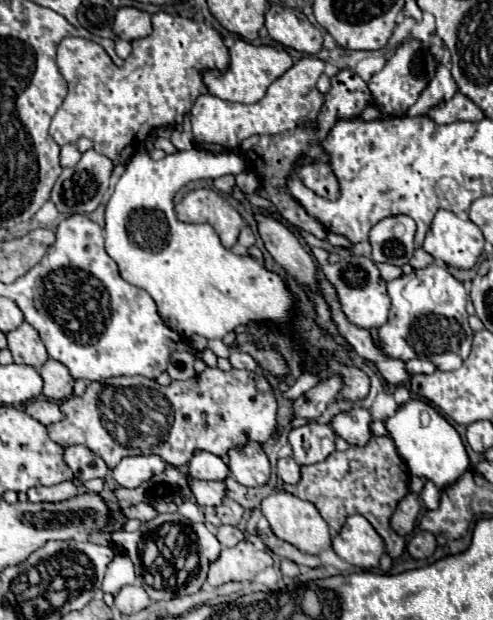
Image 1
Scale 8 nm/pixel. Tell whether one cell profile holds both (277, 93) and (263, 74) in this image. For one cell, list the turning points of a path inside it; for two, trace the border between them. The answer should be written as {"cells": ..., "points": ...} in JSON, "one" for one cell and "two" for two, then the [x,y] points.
{"cells":"two","points":[[209,94],[226,101],[241,103],[242,105],[257,103],[264,98],[268,87],[286,73],[294,62]]}

